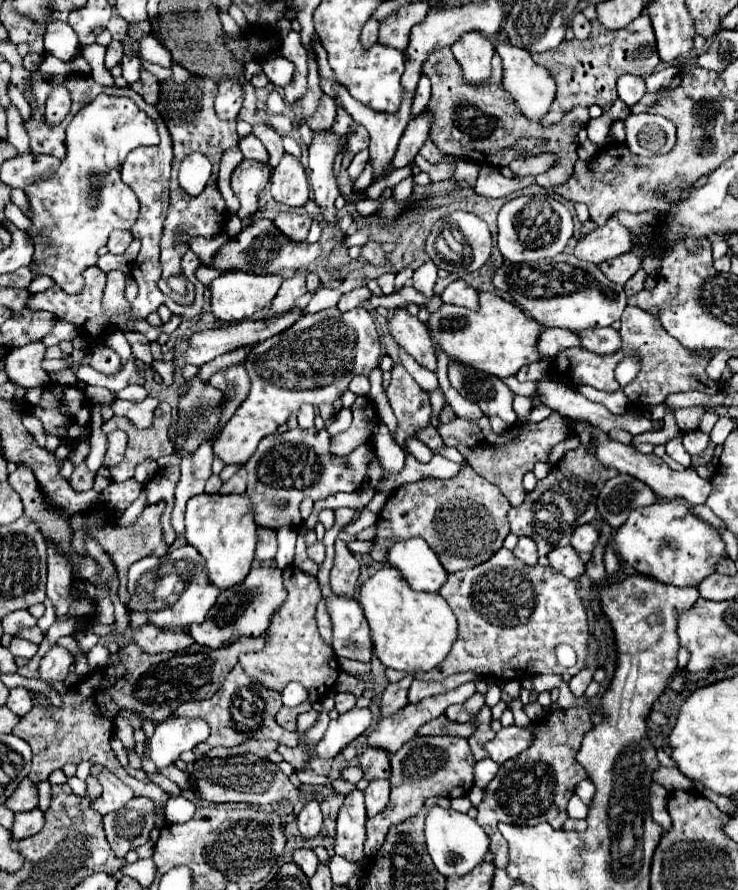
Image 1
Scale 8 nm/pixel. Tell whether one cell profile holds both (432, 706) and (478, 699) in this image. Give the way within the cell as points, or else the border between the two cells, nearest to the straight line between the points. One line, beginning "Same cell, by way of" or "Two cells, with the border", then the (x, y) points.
Two cells, with the border (444, 715), (447, 707), (464, 703), (476, 692)

